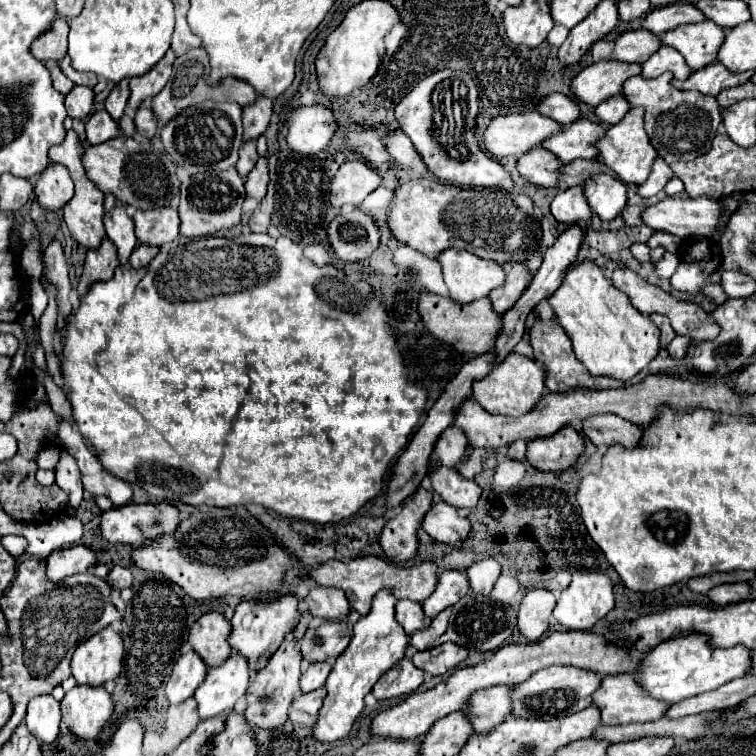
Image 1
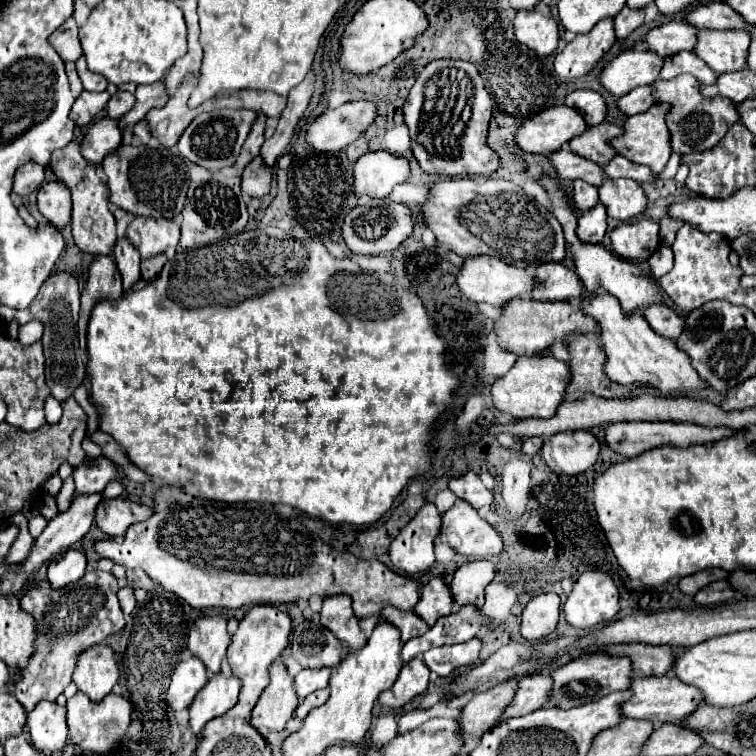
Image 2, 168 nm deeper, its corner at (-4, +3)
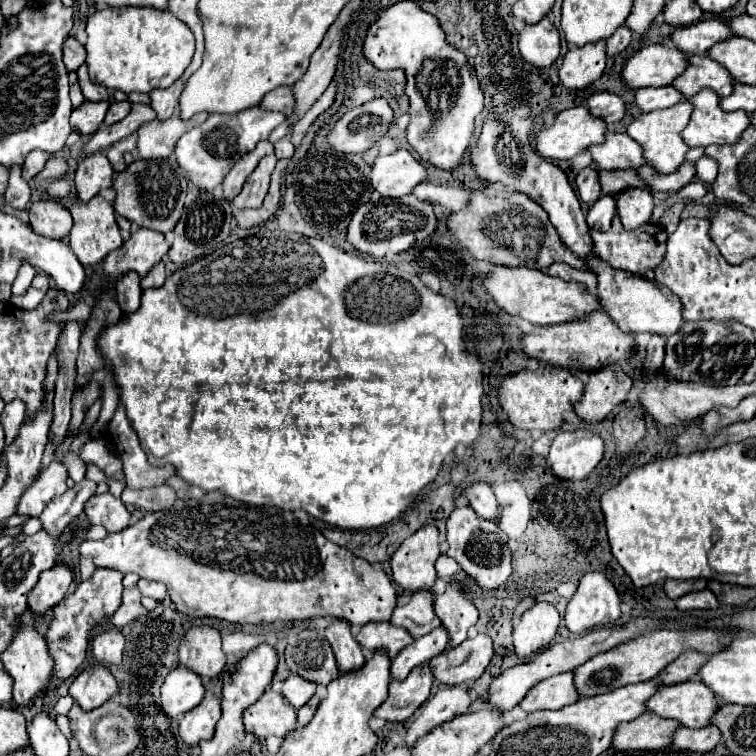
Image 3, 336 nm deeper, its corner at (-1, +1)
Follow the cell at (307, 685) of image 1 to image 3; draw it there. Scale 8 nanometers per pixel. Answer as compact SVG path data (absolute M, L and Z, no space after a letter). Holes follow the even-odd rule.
M291 674L285 684L283 684L283 690L281 694L285 696L285 700L293 706L293 708L301 708L313 694L315 694L315 684L311 684L309 680L303 680L301 676L297 674Z

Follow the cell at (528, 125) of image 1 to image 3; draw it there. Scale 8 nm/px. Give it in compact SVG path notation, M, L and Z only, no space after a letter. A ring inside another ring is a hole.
M575 106L563 110L551 128L543 126L537 132L537 152L549 160L571 160L573 156L587 150L589 146L601 144L605 140L605 132L607 132L607 124L601 118L593 118L593 114L585 106Z

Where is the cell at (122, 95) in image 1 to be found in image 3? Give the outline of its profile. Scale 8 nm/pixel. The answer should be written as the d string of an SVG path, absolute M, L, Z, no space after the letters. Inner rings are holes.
M113 102L113 104L109 106L107 116L105 116L105 124L111 126L111 124L123 120L123 118L129 114L129 110L131 110L131 104L129 104L129 102Z

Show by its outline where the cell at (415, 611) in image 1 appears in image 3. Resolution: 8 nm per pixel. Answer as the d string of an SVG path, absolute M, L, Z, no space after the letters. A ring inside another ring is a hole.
M369 622L357 634L357 642L371 652L385 650L389 658L395 658L397 652L409 646L413 640L409 632L405 632L403 628L395 628L389 622Z

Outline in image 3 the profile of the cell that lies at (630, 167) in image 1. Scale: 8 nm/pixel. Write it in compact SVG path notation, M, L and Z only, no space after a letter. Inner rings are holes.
M681 100L673 108L641 114L637 120L633 120L629 124L627 134L635 142L639 142L643 146L645 158L647 158L647 162L651 166L655 166L661 172L675 172L675 168L679 168L685 162L685 154L689 150L689 146L685 144L685 140L681 138L681 130L685 128L685 124L689 124L691 112L693 112L693 104L689 100Z

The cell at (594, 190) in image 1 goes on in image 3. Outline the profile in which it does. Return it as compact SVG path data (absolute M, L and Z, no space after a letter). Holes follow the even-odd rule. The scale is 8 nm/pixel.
M629 188L617 194L615 200L617 200L617 214L621 216L625 230L635 230L651 220L651 212L655 204L649 190Z

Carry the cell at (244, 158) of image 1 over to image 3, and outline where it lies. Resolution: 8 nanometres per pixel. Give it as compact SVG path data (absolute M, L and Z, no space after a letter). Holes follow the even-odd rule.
M265 156L259 166L253 170L253 174L247 178L241 194L233 200L237 208L261 208L267 190L269 190L269 176L277 164L275 156Z

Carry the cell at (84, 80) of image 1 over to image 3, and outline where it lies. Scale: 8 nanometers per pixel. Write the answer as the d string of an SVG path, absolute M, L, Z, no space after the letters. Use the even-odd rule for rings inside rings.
M83 64L79 70L79 84L81 84L81 90L83 90L83 96L85 100L89 102L101 102L101 100L109 100L109 94L107 94L107 88L105 86L97 86L89 80L89 74L87 74L87 64Z

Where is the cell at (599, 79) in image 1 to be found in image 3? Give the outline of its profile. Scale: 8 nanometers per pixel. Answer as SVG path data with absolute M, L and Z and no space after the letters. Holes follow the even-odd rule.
M649 44L623 66L623 80L629 88L669 86L689 66L687 54L671 44Z

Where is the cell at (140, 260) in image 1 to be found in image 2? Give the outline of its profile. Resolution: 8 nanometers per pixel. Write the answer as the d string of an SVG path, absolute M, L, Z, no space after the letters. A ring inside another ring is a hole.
M156 254L156 258L146 258L142 260L142 278L144 280L152 280L158 276L158 272L162 270L166 262L166 254Z

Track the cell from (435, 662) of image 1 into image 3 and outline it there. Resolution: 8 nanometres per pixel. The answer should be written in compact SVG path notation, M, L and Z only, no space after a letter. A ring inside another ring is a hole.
M479 634L473 640L465 640L457 648L447 648L441 656L429 662L429 668L439 682L457 686L481 678L491 658L493 658L493 642L487 634Z

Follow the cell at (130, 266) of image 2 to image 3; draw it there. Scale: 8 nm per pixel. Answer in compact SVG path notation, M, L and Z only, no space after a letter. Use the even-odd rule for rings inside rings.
M129 272L125 274L119 282L117 282L117 302L121 306L123 314L131 314L139 308L141 304L141 286L139 286L139 276L137 272Z

